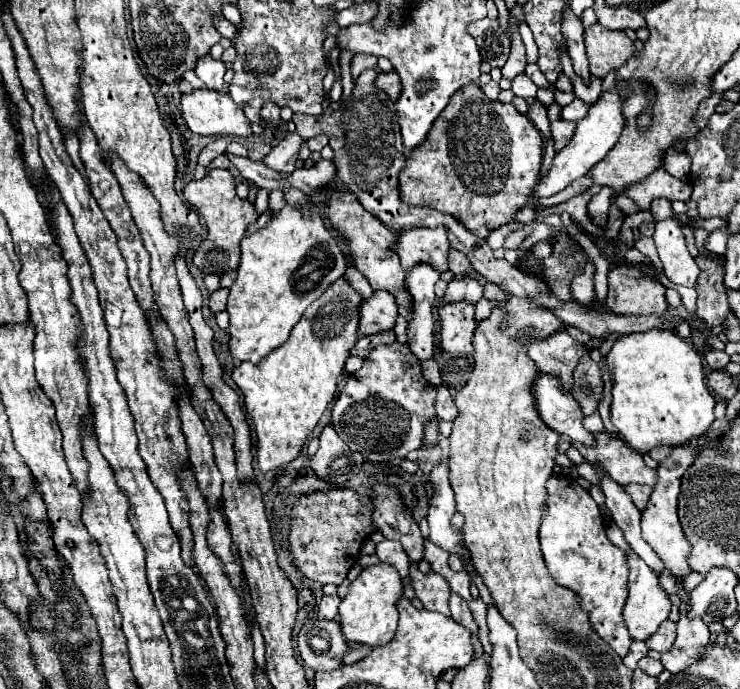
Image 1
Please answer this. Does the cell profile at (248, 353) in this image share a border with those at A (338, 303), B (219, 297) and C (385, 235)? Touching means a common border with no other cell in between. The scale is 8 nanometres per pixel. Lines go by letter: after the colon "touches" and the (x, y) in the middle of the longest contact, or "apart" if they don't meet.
A: touches (293, 327)
B: touches (227, 299)
C: touches (333, 229)

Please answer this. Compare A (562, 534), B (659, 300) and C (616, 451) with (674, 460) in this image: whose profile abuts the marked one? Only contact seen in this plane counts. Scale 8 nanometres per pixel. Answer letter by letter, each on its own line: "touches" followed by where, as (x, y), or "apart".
A: apart
B: apart
C: touches (656, 478)

